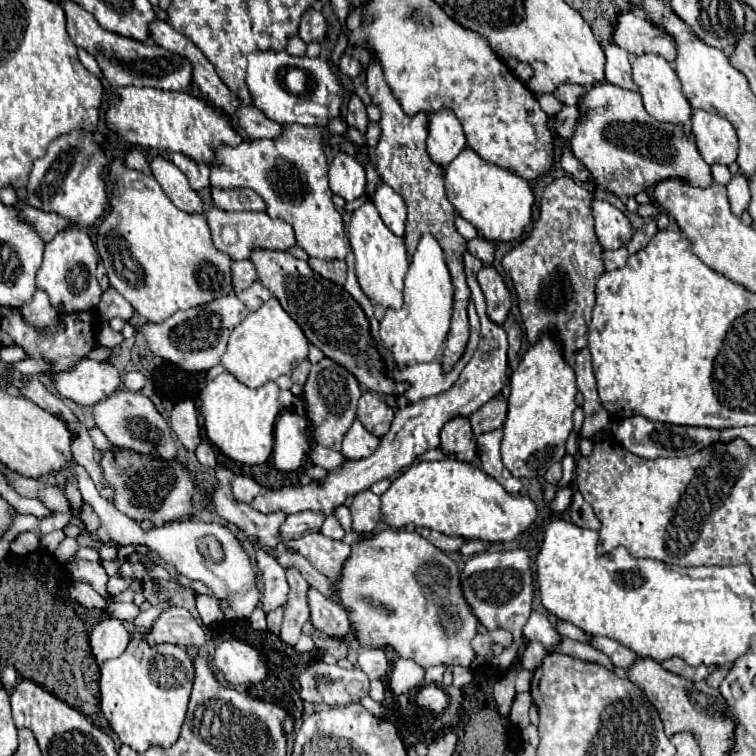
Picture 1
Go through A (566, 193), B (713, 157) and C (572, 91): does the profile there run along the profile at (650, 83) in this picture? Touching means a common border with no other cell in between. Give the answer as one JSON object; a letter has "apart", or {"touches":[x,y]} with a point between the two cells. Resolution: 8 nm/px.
{"A":"apart","B":{"touches":[690,121]},"C":"apart"}

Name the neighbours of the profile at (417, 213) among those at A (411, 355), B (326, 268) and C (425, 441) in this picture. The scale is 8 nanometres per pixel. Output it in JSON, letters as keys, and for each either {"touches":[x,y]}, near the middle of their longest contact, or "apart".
{"A":{"touches":[450,278]},"B":"apart","C":{"touches":[465,276]}}

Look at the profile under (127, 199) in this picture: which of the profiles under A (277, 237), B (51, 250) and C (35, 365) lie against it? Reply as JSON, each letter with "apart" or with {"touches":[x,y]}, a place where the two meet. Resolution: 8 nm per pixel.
{"A":{"touches":[212,240]},"B":{"touches":[95,248]},"C":"apart"}

